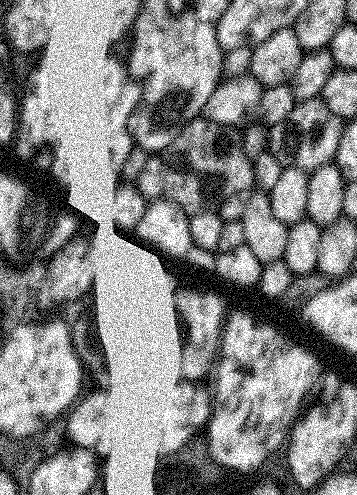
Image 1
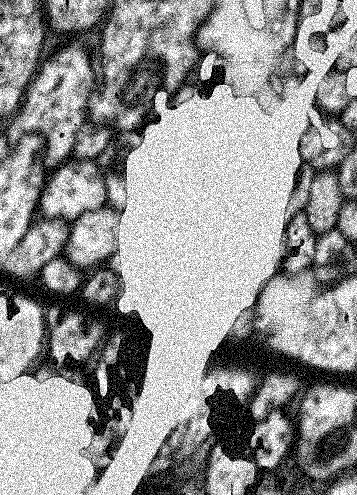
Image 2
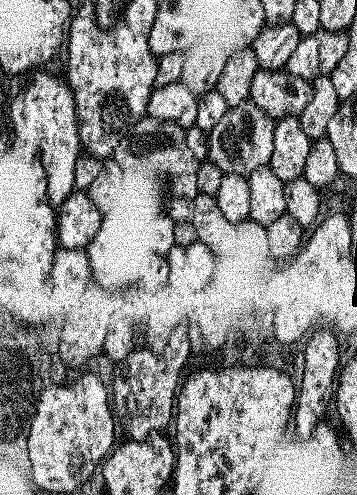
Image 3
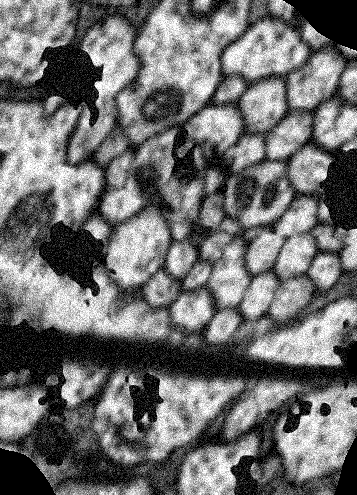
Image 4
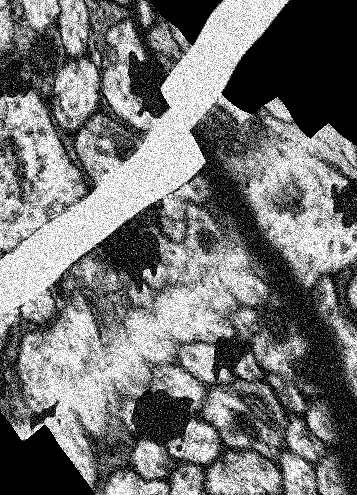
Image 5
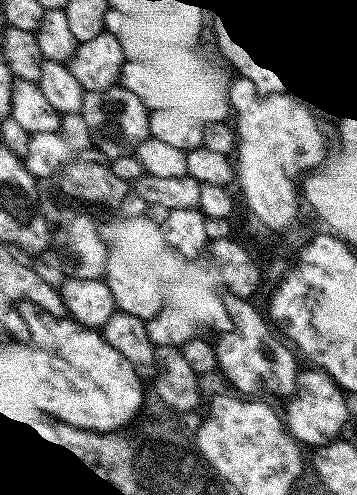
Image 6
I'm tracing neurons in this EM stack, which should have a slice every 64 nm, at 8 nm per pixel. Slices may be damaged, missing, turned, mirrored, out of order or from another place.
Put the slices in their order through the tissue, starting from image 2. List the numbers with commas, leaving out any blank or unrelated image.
2, 6, 3, 5, 1, 4

